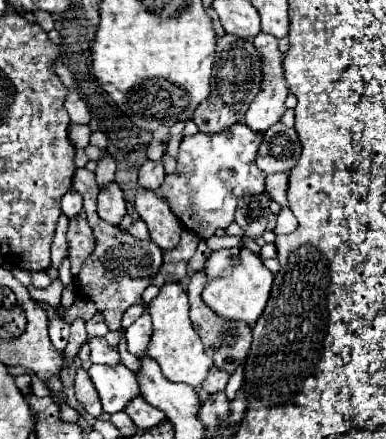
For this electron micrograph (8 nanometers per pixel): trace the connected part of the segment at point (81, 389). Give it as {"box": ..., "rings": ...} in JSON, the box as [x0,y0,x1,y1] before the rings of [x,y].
{"box":[74,369,102,417],"rings":[[[78,369],[76,381],[74,381],[74,389],[76,389],[76,399],[84,407],[84,411],[90,413],[92,417],[98,417],[102,413],[102,405],[100,405],[98,391],[94,389],[94,383],[92,383],[88,371]]]}

